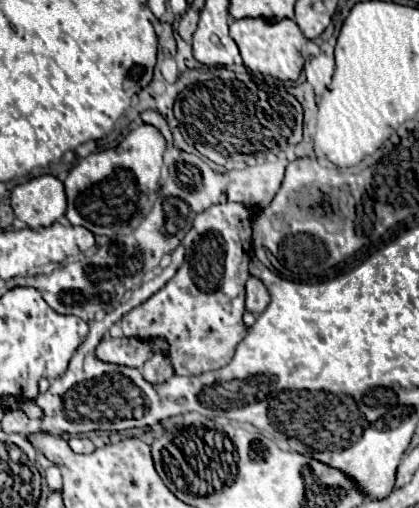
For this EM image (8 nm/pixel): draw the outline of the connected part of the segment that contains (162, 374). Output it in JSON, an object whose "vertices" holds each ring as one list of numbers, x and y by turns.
{"vertices":[[153,355,145,365,143,365,143,377,149,383,165,383,167,379,173,377,173,365,169,363,167,355]]}

